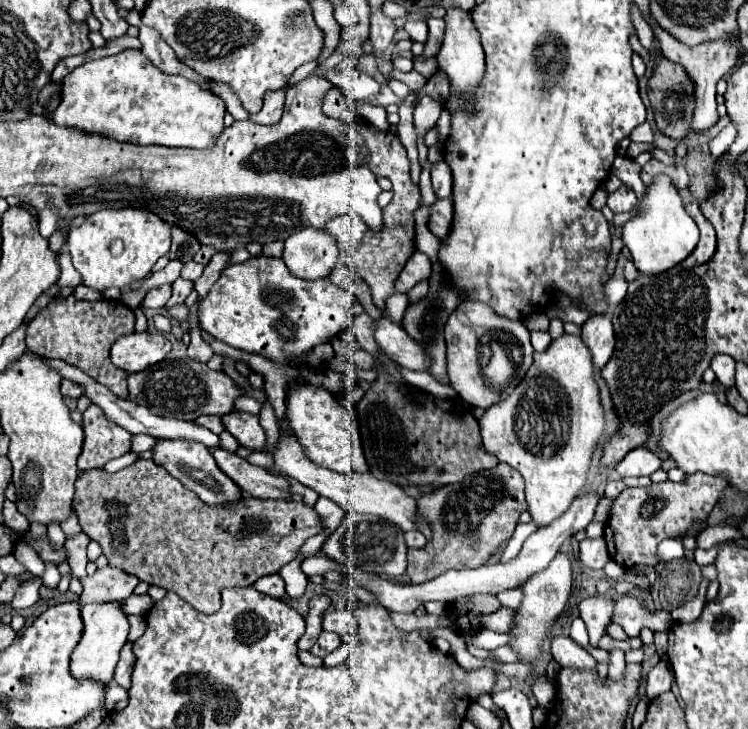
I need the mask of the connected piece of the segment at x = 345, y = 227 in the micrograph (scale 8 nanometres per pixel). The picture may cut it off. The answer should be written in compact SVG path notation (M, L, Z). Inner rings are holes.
M348 213L348 215L330 219L324 225L324 231L336 239L338 249L340 249L340 263L344 263L350 249L360 245L364 233L368 231L368 225L364 225L364 221L356 213Z

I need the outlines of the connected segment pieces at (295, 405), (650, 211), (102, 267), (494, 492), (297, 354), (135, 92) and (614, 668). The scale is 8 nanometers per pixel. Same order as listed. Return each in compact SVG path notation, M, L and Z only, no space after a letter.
M294 383L288 391L288 419L292 423L294 433L298 435L300 443L306 449L306 455L320 467L338 471L338 473L366 473L368 463L364 459L358 418L355 409L348 410L340 401L326 389L306 385L306 383Z
M656 177L656 181L652 185L648 185L648 193L646 193L636 217L630 219L628 223L624 223L624 245L628 247L636 269L644 275L664 273L664 271L680 265L688 257L688 253L694 251L696 243L698 243L698 227L696 227L694 219L684 211L684 203L678 195L678 189L672 185L672 181L668 181L668 177Z
M102 209L70 231L68 251L86 287L96 291L126 287L142 281L152 265L170 251L170 225L146 209Z
M510 465L472 473L456 485L444 485L436 493L420 497L418 511L430 523L432 539L424 549L408 549L406 575L412 583L424 583L448 569L478 569L486 565L512 537L520 513L526 509L524 479Z
M250 257L226 269L200 303L200 325L214 339L236 349L264 355L276 363L300 365L304 353L330 341L363 312L355 297L328 279L304 281L294 277L276 257Z
M122 51L112 57L86 61L68 73L68 77L62 81L60 105L54 111L52 121L56 125L76 127L84 133L104 135L122 143L210 149L216 143L216 137L224 131L224 115L224 103L214 93L206 93L186 77L162 73L142 51Z
M610 649L608 653L610 653L610 659L608 659L608 669L610 669L610 673L608 673L608 675L612 675L612 679L618 679L618 677L624 673L624 669L626 669L624 651L622 651L622 649Z

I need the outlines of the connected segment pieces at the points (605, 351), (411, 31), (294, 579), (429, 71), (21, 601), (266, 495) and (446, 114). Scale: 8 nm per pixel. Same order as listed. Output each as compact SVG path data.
M592 315L582 325L582 341L592 353L592 365L602 369L614 349L614 329L610 315Z
M408 21L404 25L404 29L408 31L408 35L410 35L412 41L426 43L426 39L428 39L428 25L424 21Z
M296 557L288 565L284 565L284 569L280 569L280 577L286 581L286 595L290 597L290 601L300 599L308 585L308 577L300 571L302 561L304 561L304 557Z
M431 57L424 61L419 60L418 58L414 59L414 70L420 72L427 80L431 78L437 69L438 65L435 57Z
M32 577L28 581L22 581L16 595L14 595L14 601L10 603L12 609L22 611L22 609L28 609L30 605L34 605L36 601L40 601L40 587L42 587L40 577Z
M224 449L212 451L218 467L250 497L260 499L288 499L290 483L284 477L276 477L262 467L250 465L246 459Z
M443 106L440 118L438 119L435 125L439 132L439 142L444 142L447 139L446 137L449 135L450 132L451 119L452 115L450 111L448 111L448 109Z

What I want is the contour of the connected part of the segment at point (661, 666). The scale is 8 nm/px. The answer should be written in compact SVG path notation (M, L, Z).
M660 661L650 673L648 673L648 683L646 683L646 695L650 699L656 699L658 695L670 691L674 673L668 661Z

